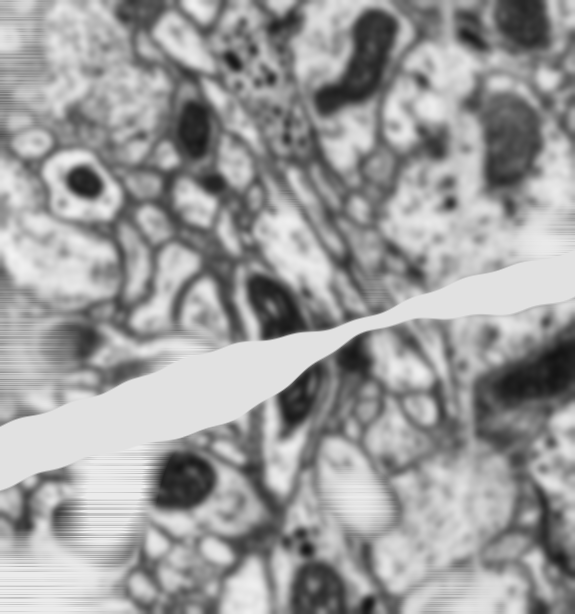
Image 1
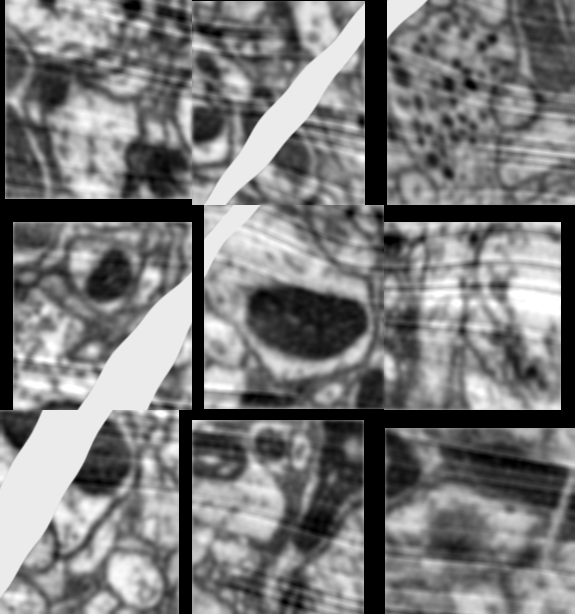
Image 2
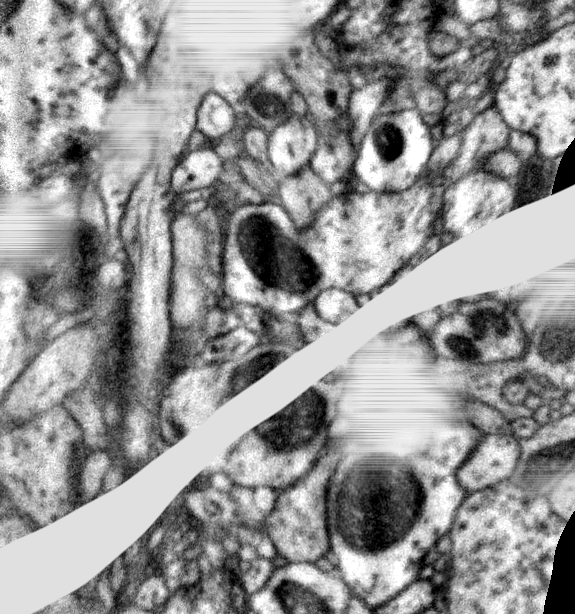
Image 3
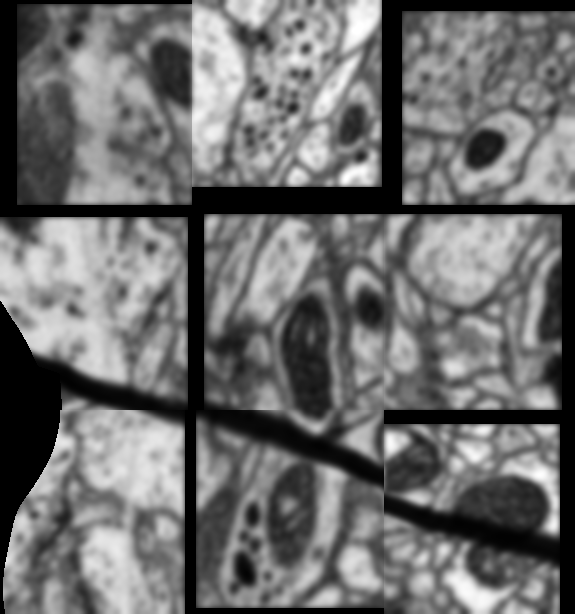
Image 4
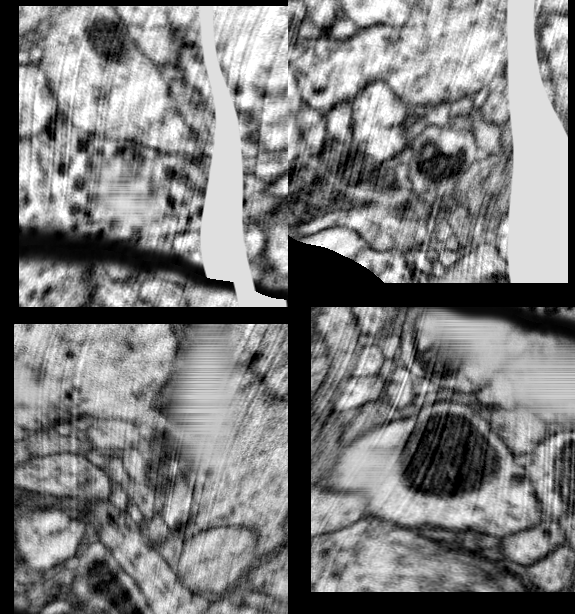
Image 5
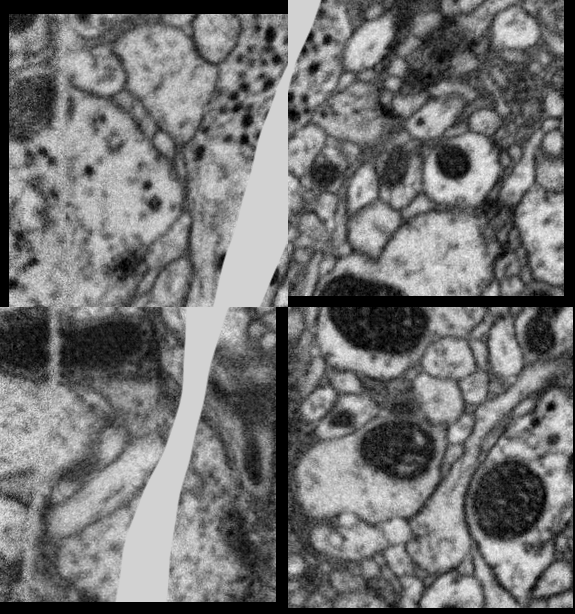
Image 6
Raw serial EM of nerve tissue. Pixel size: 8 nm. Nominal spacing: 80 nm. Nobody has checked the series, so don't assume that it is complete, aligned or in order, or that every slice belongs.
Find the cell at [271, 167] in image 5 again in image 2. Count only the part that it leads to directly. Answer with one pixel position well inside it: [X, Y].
[478, 329]

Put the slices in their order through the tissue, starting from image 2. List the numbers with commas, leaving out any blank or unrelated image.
2, 6, 3, 5, 4, 1

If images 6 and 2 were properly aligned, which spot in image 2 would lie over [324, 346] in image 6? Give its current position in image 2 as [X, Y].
[353, 367]

